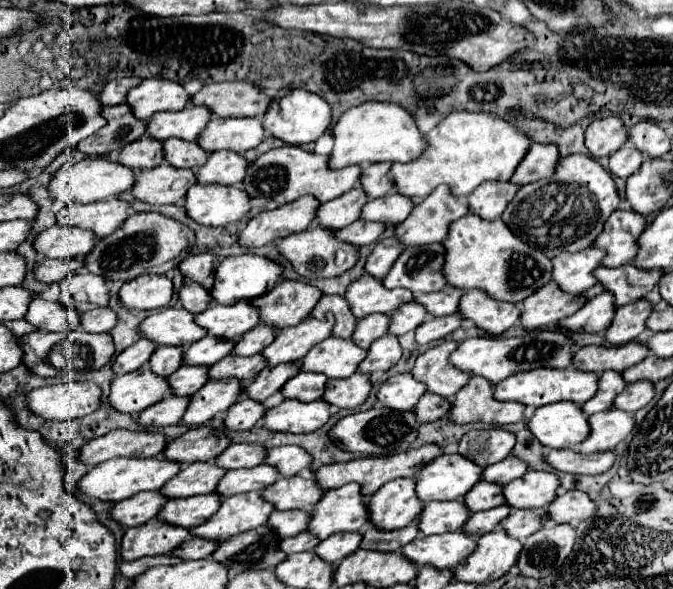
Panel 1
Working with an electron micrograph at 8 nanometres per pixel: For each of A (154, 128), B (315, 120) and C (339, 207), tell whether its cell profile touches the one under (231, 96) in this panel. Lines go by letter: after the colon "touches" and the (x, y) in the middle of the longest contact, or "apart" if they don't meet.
A: touches (203, 105)
B: touches (267, 107)
C: apart

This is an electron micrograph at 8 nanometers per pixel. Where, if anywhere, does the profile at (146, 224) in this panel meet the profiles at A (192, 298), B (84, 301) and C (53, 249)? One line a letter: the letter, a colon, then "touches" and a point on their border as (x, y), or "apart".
A: apart
B: touches (95, 273)
C: touches (91, 249)

